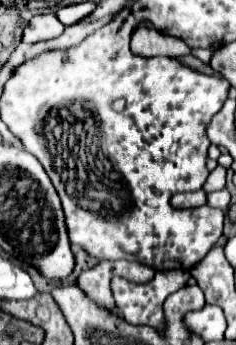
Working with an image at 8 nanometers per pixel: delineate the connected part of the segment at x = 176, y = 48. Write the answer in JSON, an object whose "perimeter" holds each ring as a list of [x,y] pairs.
{"perimeter":[[[135,30],[131,36],[131,50],[137,56],[176,58],[190,55],[190,47],[183,40],[161,34],[157,30]]]}

